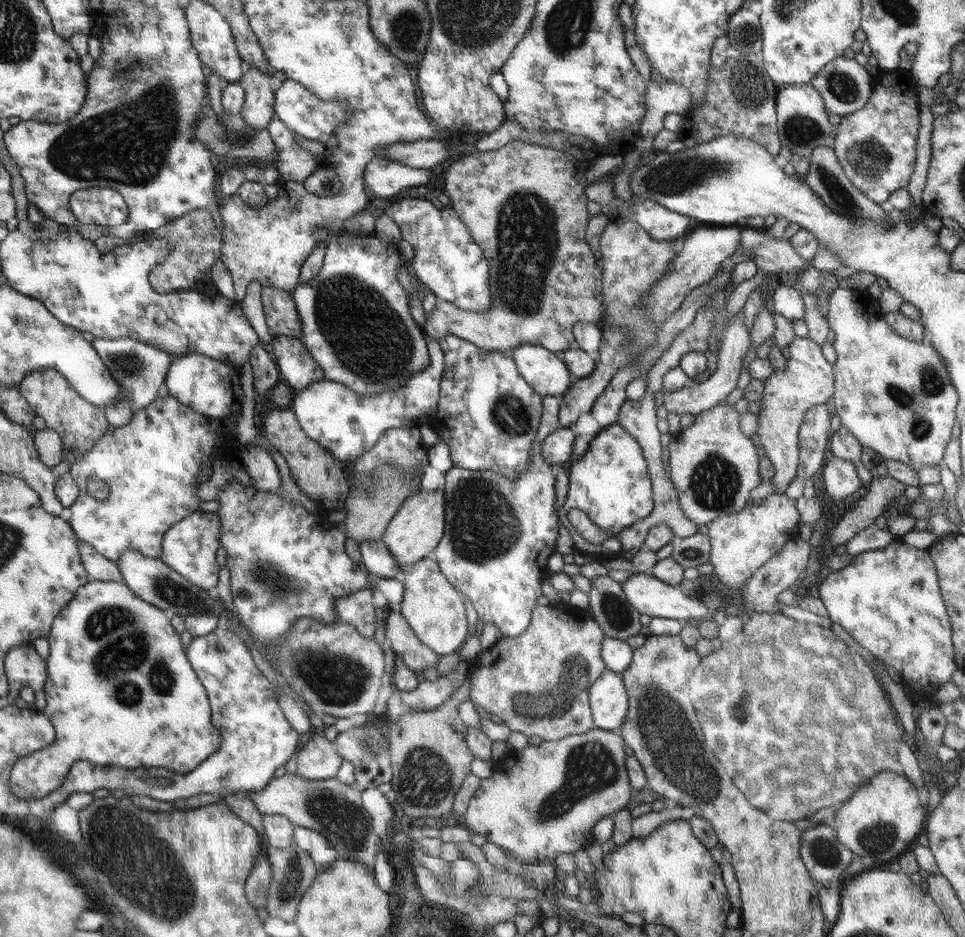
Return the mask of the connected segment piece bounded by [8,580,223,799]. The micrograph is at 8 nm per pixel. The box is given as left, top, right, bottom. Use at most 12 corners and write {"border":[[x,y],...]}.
{"border":[[91,580],[47,636],[48,750],[190,773],[221,748],[169,614]]}

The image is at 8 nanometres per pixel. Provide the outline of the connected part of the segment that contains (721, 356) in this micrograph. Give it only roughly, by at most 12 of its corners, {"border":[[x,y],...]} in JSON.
{"border":[[740,311],[719,342],[705,381],[666,391],[668,414],[698,415],[737,386],[751,346]]}

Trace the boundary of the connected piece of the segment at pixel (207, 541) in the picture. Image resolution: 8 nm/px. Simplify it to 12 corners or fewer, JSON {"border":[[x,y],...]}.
{"border":[[196,511],[167,530],[159,559],[208,590],[219,582],[221,518]]}

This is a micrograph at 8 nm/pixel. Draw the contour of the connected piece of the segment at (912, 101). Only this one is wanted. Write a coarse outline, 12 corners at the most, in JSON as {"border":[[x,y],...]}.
{"border":[[881,72],[832,149],[882,205],[909,184],[920,128],[912,72]]}

